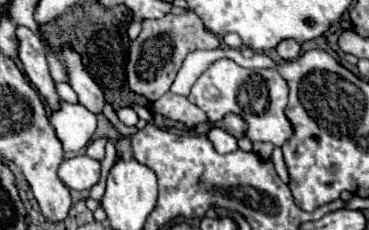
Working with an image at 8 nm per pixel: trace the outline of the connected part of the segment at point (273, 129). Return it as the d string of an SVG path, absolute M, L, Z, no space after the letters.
M217 60L211 64L199 80L193 84L189 100L199 106L211 122L221 120L225 114L239 114L247 122L245 136L251 142L273 142L283 146L293 136L293 126L285 116L287 106L287 82L275 70L249 70L231 60Z

